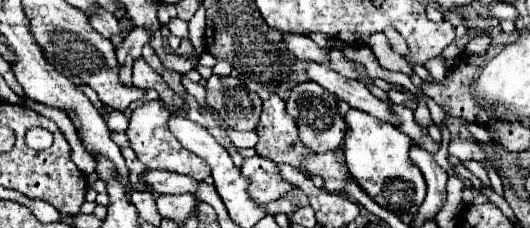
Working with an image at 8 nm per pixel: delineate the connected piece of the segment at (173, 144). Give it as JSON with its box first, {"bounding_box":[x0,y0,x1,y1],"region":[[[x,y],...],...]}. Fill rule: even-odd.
{"bounding_box":[127,99,211,181],"region":[[[161,99],[157,101],[149,101],[141,107],[137,107],[131,117],[129,117],[129,127],[127,127],[127,137],[129,137],[129,145],[131,149],[135,151],[137,159],[141,163],[145,163],[149,169],[165,169],[165,171],[175,171],[175,173],[181,173],[181,175],[189,175],[197,181],[203,181],[205,177],[211,175],[209,171],[209,165],[199,159],[197,155],[193,155],[191,151],[183,149],[181,143],[177,141],[177,137],[169,131],[169,115],[171,111],[163,105]]]}

